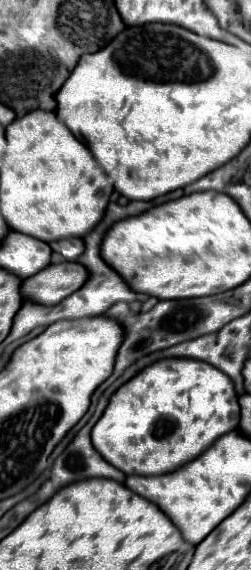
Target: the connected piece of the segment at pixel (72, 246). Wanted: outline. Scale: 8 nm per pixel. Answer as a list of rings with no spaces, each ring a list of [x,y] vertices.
[[[74,238],[74,240],[56,240],[56,242],[52,242],[52,244],[48,244],[54,252],[58,252],[58,254],[62,254],[64,256],[64,260],[68,260],[68,262],[74,262],[80,254],[82,254],[82,238]]]

